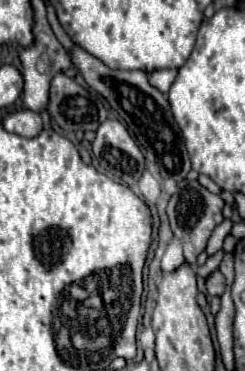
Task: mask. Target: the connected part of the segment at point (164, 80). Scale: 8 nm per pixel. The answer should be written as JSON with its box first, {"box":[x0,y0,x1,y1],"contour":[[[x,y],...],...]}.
{"box":[148,70,178,94],"contour":[[[158,70],[158,72],[152,72],[148,76],[148,80],[154,88],[158,88],[162,94],[166,94],[170,90],[172,82],[176,80],[176,76],[178,76],[178,70]]]}

